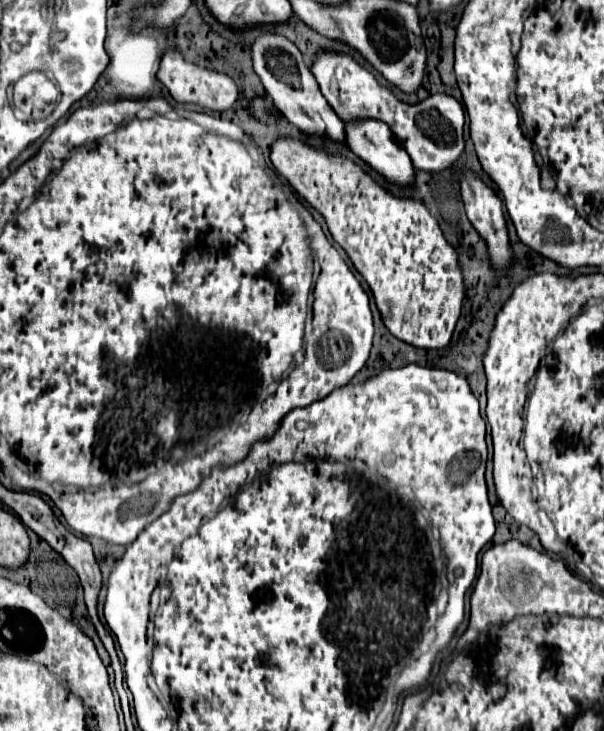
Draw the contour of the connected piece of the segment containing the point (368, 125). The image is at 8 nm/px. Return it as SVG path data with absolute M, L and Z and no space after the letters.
M351 121L351 123L345 123L345 141L357 157L361 157L373 169L383 173L389 181L399 183L399 185L409 185L413 181L411 159L409 159L407 151L403 149L403 145L399 143L399 139L395 139L395 135L391 133L387 123L383 123L383 121Z

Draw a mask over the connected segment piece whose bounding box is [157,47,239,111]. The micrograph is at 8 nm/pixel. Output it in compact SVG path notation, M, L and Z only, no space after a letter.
M177 47L165 49L157 77L169 89L171 97L179 103L195 103L195 105L201 105L201 107L211 109L211 111L225 111L225 109L231 109L239 99L237 83L227 73L185 61L183 53Z

